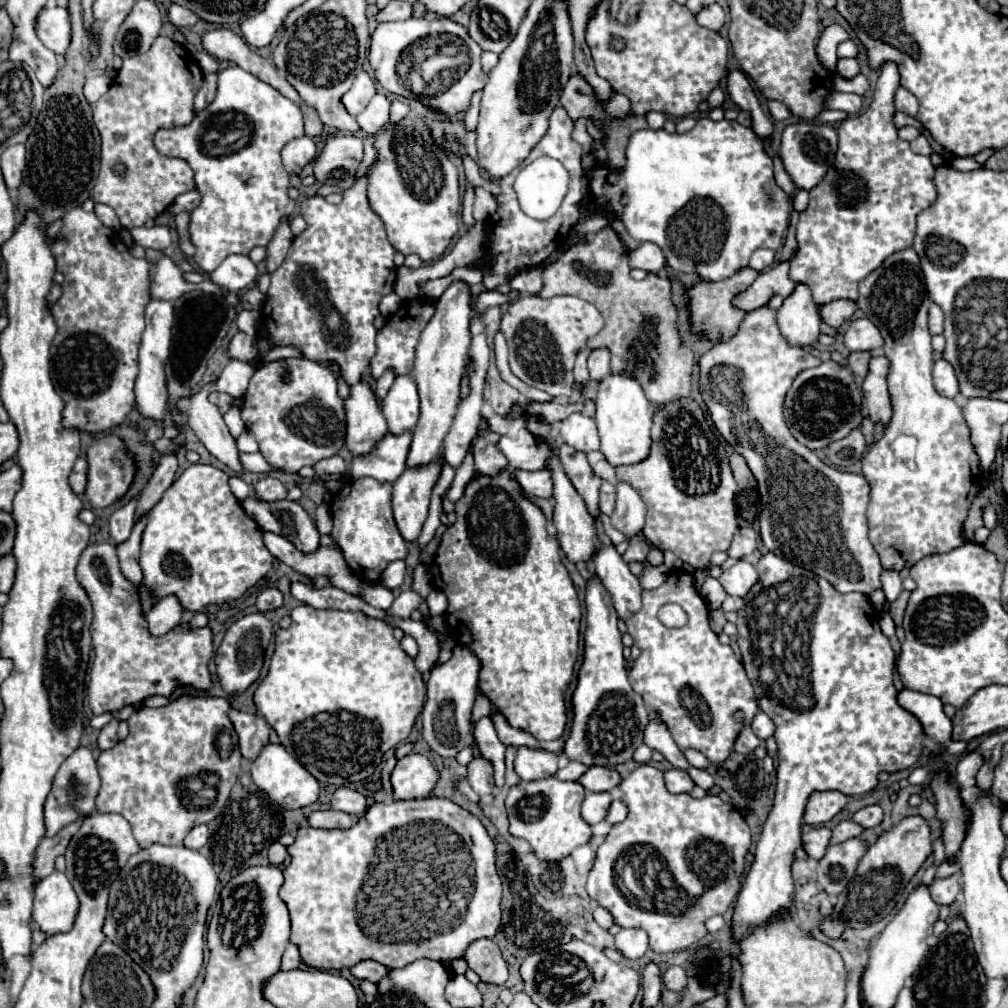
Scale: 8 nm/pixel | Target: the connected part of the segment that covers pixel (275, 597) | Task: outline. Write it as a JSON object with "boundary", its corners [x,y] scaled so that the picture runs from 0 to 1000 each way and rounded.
{"boundary":[[[263,583],[255,591],[255,605],[265,607],[265,605],[275,605],[281,599],[281,589],[275,583]]]}

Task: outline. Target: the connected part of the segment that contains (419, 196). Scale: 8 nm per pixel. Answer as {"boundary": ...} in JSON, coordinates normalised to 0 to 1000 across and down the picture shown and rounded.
{"boundary":[[[400,117],[396,123],[386,123],[372,139],[374,161],[364,175],[364,196],[368,208],[380,218],[384,236],[388,244],[398,250],[400,254],[414,252],[420,260],[432,260],[443,248],[447,236],[453,232],[455,226],[455,179],[453,167],[438,149],[428,135],[428,129],[420,117]]]}

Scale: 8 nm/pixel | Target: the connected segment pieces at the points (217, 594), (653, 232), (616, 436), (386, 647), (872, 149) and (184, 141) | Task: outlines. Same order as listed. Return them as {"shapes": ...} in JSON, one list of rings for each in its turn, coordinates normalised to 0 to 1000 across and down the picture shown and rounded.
{"shapes":[[[[189,460],[146,510],[138,560],[154,597],[172,589],[182,605],[199,607],[207,599],[239,593],[271,563],[259,524],[241,508],[225,474],[213,462]]],[[[574,117],[570,119],[570,127],[568,127],[568,139],[576,143],[578,147],[578,165],[580,165],[580,175],[582,175],[582,198],[578,198],[572,206],[576,208],[574,212],[574,218],[572,222],[568,224],[568,230],[566,232],[572,232],[572,240],[570,242],[578,242],[582,240],[582,234],[588,234],[592,232],[592,228],[598,228],[602,222],[606,224],[608,218],[616,218],[622,226],[622,230],[632,238],[632,240],[648,240],[652,242],[658,250],[660,250],[660,256],[662,256],[662,262],[674,270],[689,270],[693,272],[695,276],[699,278],[719,278],[723,274],[727,274],[733,266],[741,264],[743,262],[743,256],[745,252],[751,248],[751,246],[765,246],[765,248],[771,248],[775,242],[777,242],[777,236],[779,236],[779,228],[783,224],[783,214],[785,214],[785,208],[787,208],[787,200],[785,196],[769,183],[769,177],[767,177],[767,161],[765,161],[765,155],[759,151],[759,145],[757,145],[757,139],[745,129],[745,127],[739,127],[735,125],[731,119],[713,119],[713,121],[707,121],[705,117],[695,117],[691,119],[689,127],[680,131],[680,133],[664,133],[660,131],[658,127],[656,129],[632,129],[624,135],[622,139],[622,147],[620,147],[620,165],[616,169],[608,169],[606,165],[600,165],[600,163],[594,163],[592,157],[588,155],[588,137],[582,133],[582,127],[580,127],[582,119],[580,117]]],[[[604,371],[594,379],[592,387],[592,427],[596,433],[596,448],[600,450],[602,458],[606,462],[616,462],[616,460],[632,460],[644,452],[644,442],[646,442],[646,413],[648,413],[648,403],[640,395],[638,383],[628,375],[626,371]]],[[[297,601],[289,607],[289,621],[287,623],[277,623],[273,627],[273,647],[269,651],[269,659],[267,659],[267,669],[263,671],[263,675],[257,679],[257,683],[253,685],[253,700],[255,706],[267,716],[267,720],[273,722],[279,738],[283,740],[283,744],[297,754],[316,776],[320,778],[330,778],[330,780],[350,780],[356,778],[360,774],[364,774],[366,770],[370,770],[372,762],[376,760],[380,748],[388,742],[392,742],[394,738],[398,738],[404,728],[408,726],[414,710],[420,704],[422,698],[422,677],[416,669],[416,665],[410,659],[410,653],[406,653],[400,643],[396,641],[396,637],[390,631],[390,621],[368,613],[360,607],[340,607],[340,605],[313,605],[309,601]]],[[[878,62],[868,83],[866,101],[862,107],[846,117],[840,117],[832,125],[832,149],[828,153],[826,165],[820,169],[818,177],[803,188],[803,204],[793,214],[791,222],[791,240],[793,246],[783,260],[783,276],[791,282],[801,282],[805,286],[807,298],[811,302],[822,302],[826,298],[846,298],[850,300],[852,280],[862,274],[868,266],[876,262],[886,250],[898,248],[906,242],[908,234],[908,216],[930,196],[926,183],[928,167],[922,155],[912,155],[904,151],[902,141],[892,139],[890,127],[886,123],[888,115],[888,91],[892,83],[892,67],[888,62]]],[[[227,65],[217,71],[217,87],[213,99],[201,111],[193,113],[188,125],[156,131],[156,149],[160,153],[186,159],[193,169],[193,185],[201,198],[189,210],[188,230],[189,240],[195,246],[191,258],[201,270],[211,270],[227,252],[247,252],[253,244],[265,244],[277,224],[279,214],[291,212],[293,200],[285,192],[287,173],[279,163],[277,151],[287,139],[301,133],[301,115],[297,105],[283,97],[277,89],[237,65]]]]}

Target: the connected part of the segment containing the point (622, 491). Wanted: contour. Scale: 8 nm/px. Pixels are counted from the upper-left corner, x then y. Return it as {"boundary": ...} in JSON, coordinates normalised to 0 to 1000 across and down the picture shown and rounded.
{"boundary":[[[620,478],[612,480],[612,498],[606,510],[606,520],[620,532],[632,530],[640,520],[640,500],[636,492]]]}

